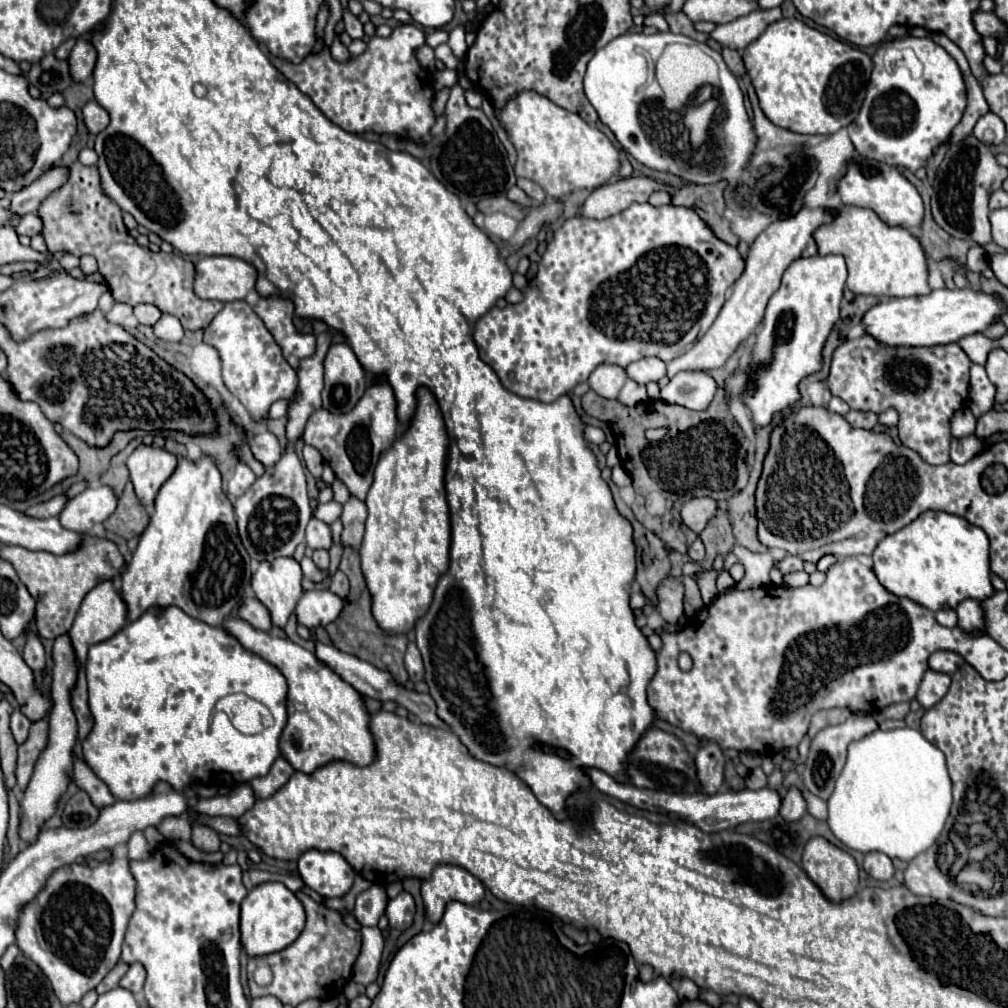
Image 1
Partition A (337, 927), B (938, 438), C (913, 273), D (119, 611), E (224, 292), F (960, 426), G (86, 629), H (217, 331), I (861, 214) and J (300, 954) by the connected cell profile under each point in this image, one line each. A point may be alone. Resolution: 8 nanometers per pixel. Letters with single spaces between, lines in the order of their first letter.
A J
B
C I
D G
E
F
H

